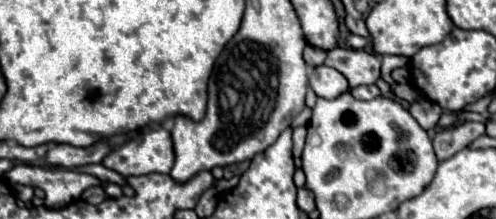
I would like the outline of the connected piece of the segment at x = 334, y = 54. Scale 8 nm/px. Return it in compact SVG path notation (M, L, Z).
M336 47L328 51L324 65L338 69L350 83L350 89L358 85L372 85L380 77L380 57L362 49Z

